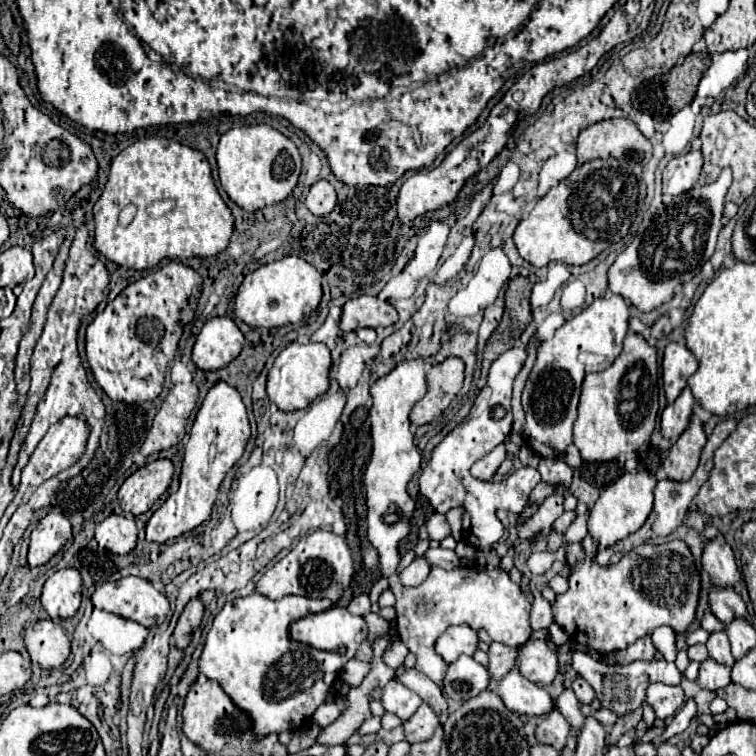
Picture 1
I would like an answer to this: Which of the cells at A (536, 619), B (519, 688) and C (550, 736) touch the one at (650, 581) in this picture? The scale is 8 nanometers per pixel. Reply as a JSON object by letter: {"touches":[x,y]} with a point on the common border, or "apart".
{"A":{"touches":[552,612]},"B":"apart","C":"apart"}

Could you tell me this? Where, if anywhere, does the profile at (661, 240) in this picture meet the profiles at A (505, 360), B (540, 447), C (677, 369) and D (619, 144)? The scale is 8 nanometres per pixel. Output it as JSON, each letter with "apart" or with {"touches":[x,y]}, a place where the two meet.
{"A":"apart","B":{"touches":[620,295]},"C":"apart","D":"apart"}

